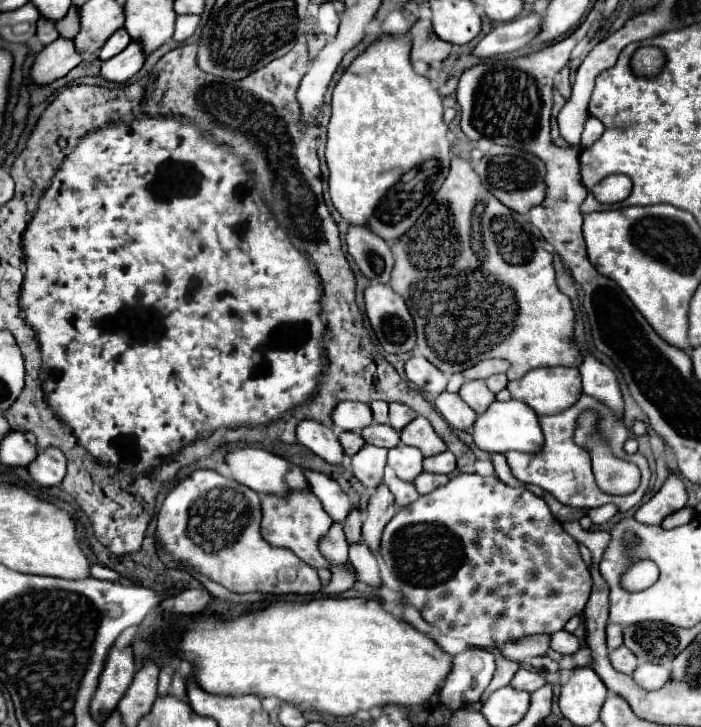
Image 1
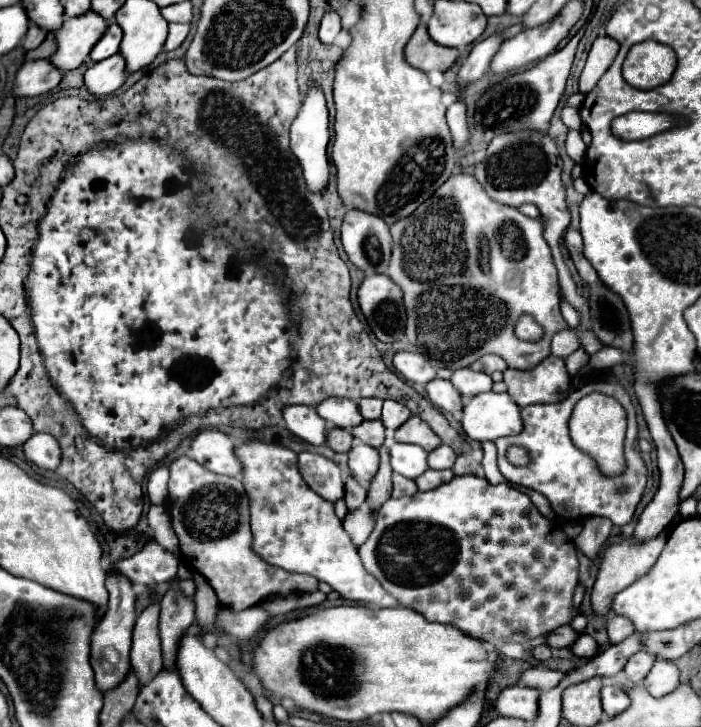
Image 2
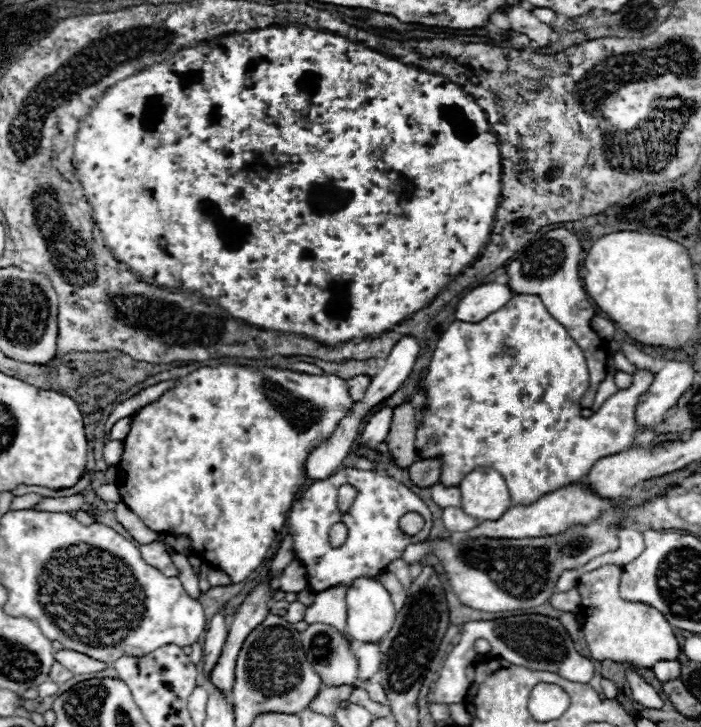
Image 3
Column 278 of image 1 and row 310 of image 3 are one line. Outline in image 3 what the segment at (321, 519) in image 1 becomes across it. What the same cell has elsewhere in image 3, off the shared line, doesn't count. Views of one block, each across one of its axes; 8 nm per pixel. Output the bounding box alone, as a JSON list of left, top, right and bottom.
[416,294,652,504]

